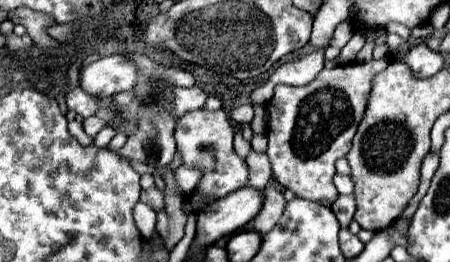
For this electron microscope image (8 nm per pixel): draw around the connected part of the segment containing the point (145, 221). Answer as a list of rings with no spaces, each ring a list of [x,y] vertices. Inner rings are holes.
[[[141,201],[135,205],[135,223],[145,241],[149,241],[155,231],[155,219],[157,219],[157,213],[153,213],[153,209],[149,205],[145,205]]]

